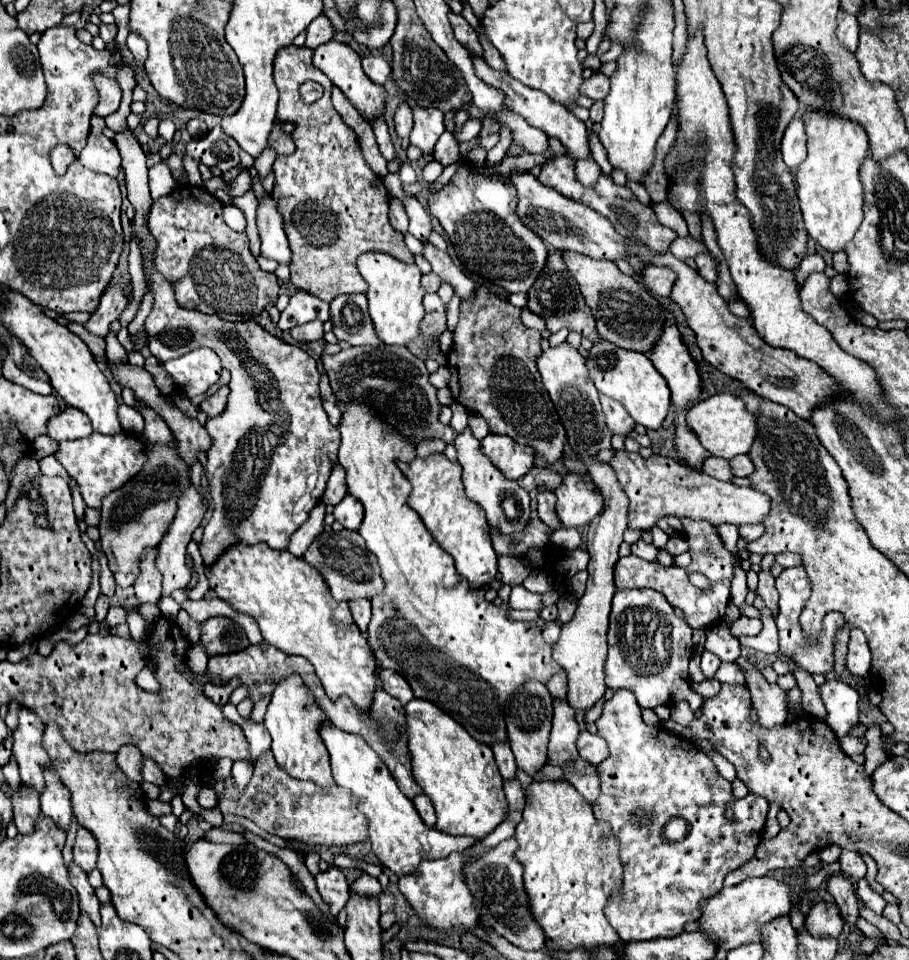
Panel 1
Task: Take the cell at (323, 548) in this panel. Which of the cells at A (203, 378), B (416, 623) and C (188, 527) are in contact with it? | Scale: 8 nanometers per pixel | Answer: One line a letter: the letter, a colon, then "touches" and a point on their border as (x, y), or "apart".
A: apart
B: touches (377, 563)
C: apart

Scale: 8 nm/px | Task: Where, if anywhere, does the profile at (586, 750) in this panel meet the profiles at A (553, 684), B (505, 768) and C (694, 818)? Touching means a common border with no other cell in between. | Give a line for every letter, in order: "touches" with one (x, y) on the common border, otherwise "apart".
A: apart
B: apart
C: touches (607, 747)

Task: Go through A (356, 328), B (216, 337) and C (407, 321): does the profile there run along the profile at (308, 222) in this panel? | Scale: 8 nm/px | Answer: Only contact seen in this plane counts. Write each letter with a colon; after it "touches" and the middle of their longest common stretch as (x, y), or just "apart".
A: touches (346, 293)
B: apart
C: touches (379, 251)

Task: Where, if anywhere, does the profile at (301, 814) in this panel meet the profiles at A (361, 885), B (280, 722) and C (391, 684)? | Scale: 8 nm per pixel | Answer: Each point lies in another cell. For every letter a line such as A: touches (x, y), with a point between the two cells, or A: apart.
A: apart
B: touches (296, 777)
C: apart

